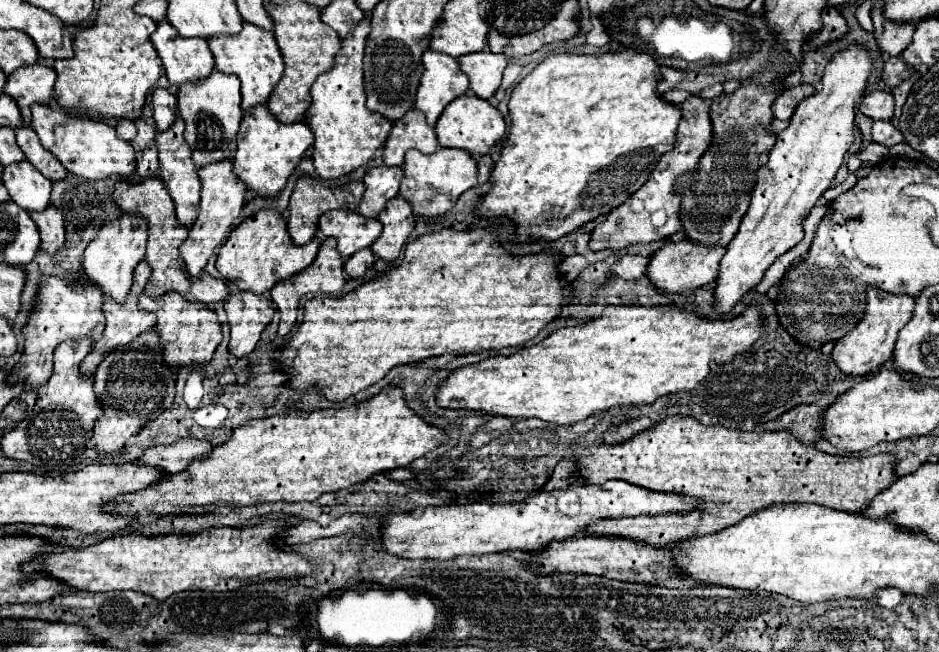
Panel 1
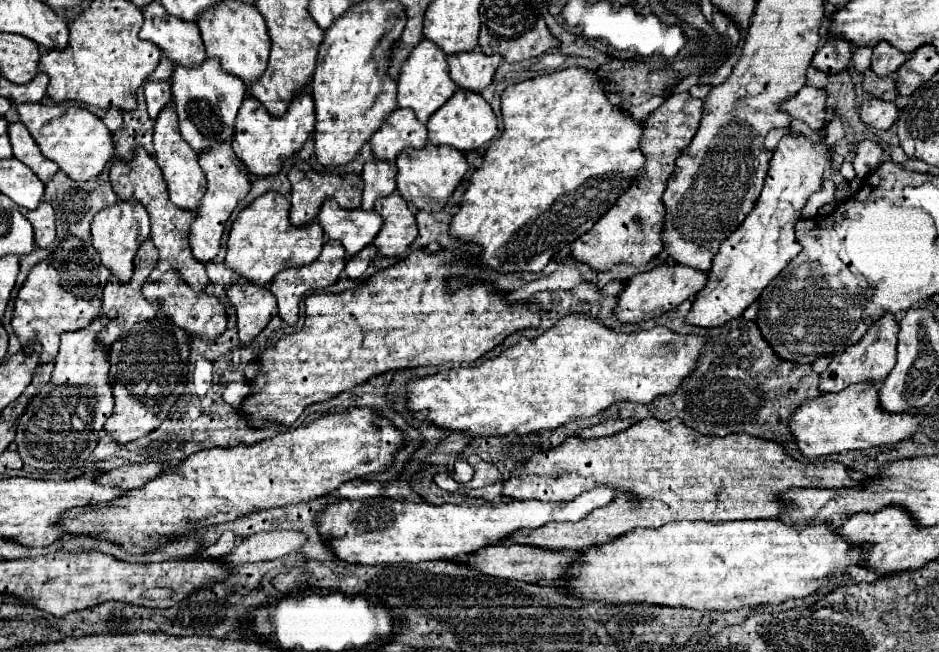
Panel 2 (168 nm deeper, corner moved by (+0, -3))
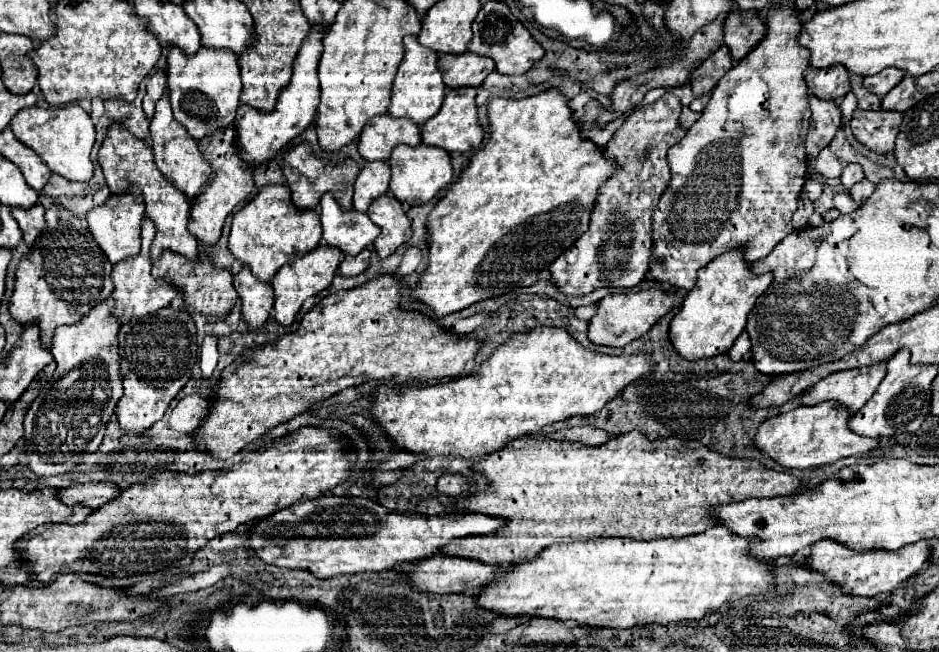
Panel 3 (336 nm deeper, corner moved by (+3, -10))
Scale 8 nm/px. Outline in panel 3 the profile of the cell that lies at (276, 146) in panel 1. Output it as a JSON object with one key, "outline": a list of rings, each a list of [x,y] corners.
{"outline":[[[319,26],[311,28],[309,36],[303,40],[303,46],[297,54],[295,66],[293,66],[293,78],[289,86],[283,90],[283,94],[277,100],[277,106],[273,112],[263,114],[251,106],[241,104],[237,110],[237,120],[235,120],[235,132],[237,132],[237,148],[241,160],[249,162],[251,166],[267,164],[271,162],[293,138],[303,134],[315,120],[317,104],[319,104],[319,80],[317,80],[317,64],[319,56],[323,52],[321,38],[325,30]]]}

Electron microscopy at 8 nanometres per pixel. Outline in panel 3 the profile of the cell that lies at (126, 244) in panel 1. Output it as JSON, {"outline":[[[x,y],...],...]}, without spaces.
{"outline":[[[131,188],[127,194],[111,194],[103,206],[93,208],[87,214],[89,230],[111,264],[117,264],[121,260],[127,260],[139,254],[139,246],[141,246],[139,234],[141,234],[143,218],[145,218],[145,204],[137,188]]]}

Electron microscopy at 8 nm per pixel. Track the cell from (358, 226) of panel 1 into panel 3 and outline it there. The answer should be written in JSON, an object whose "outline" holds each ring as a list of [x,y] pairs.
{"outline":[[[325,194],[319,206],[323,242],[329,246],[337,246],[343,254],[355,256],[363,248],[373,244],[373,240],[379,236],[379,226],[373,224],[367,214],[357,210],[343,212],[333,194]]]}

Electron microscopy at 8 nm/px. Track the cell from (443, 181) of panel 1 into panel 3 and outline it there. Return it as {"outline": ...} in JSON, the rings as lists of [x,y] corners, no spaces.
{"outline":[[[399,144],[395,146],[391,158],[389,158],[389,166],[391,166],[391,192],[393,196],[409,206],[417,206],[417,204],[425,204],[429,202],[435,194],[439,194],[439,190],[443,190],[447,184],[451,184],[453,180],[453,166],[451,166],[451,158],[447,150],[437,150],[435,146],[405,146]]]}

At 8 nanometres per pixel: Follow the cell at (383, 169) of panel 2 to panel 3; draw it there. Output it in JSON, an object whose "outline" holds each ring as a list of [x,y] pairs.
{"outline":[[[367,162],[357,180],[355,180],[355,194],[353,194],[353,206],[359,212],[367,212],[369,204],[387,192],[391,180],[391,170],[387,162]]]}

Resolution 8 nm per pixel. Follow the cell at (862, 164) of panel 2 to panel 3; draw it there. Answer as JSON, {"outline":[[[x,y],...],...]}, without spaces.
{"outline":[[[847,164],[845,168],[843,168],[843,174],[841,174],[841,184],[843,184],[843,188],[845,190],[849,190],[855,182],[859,182],[859,180],[863,180],[863,166],[861,164]]]}

